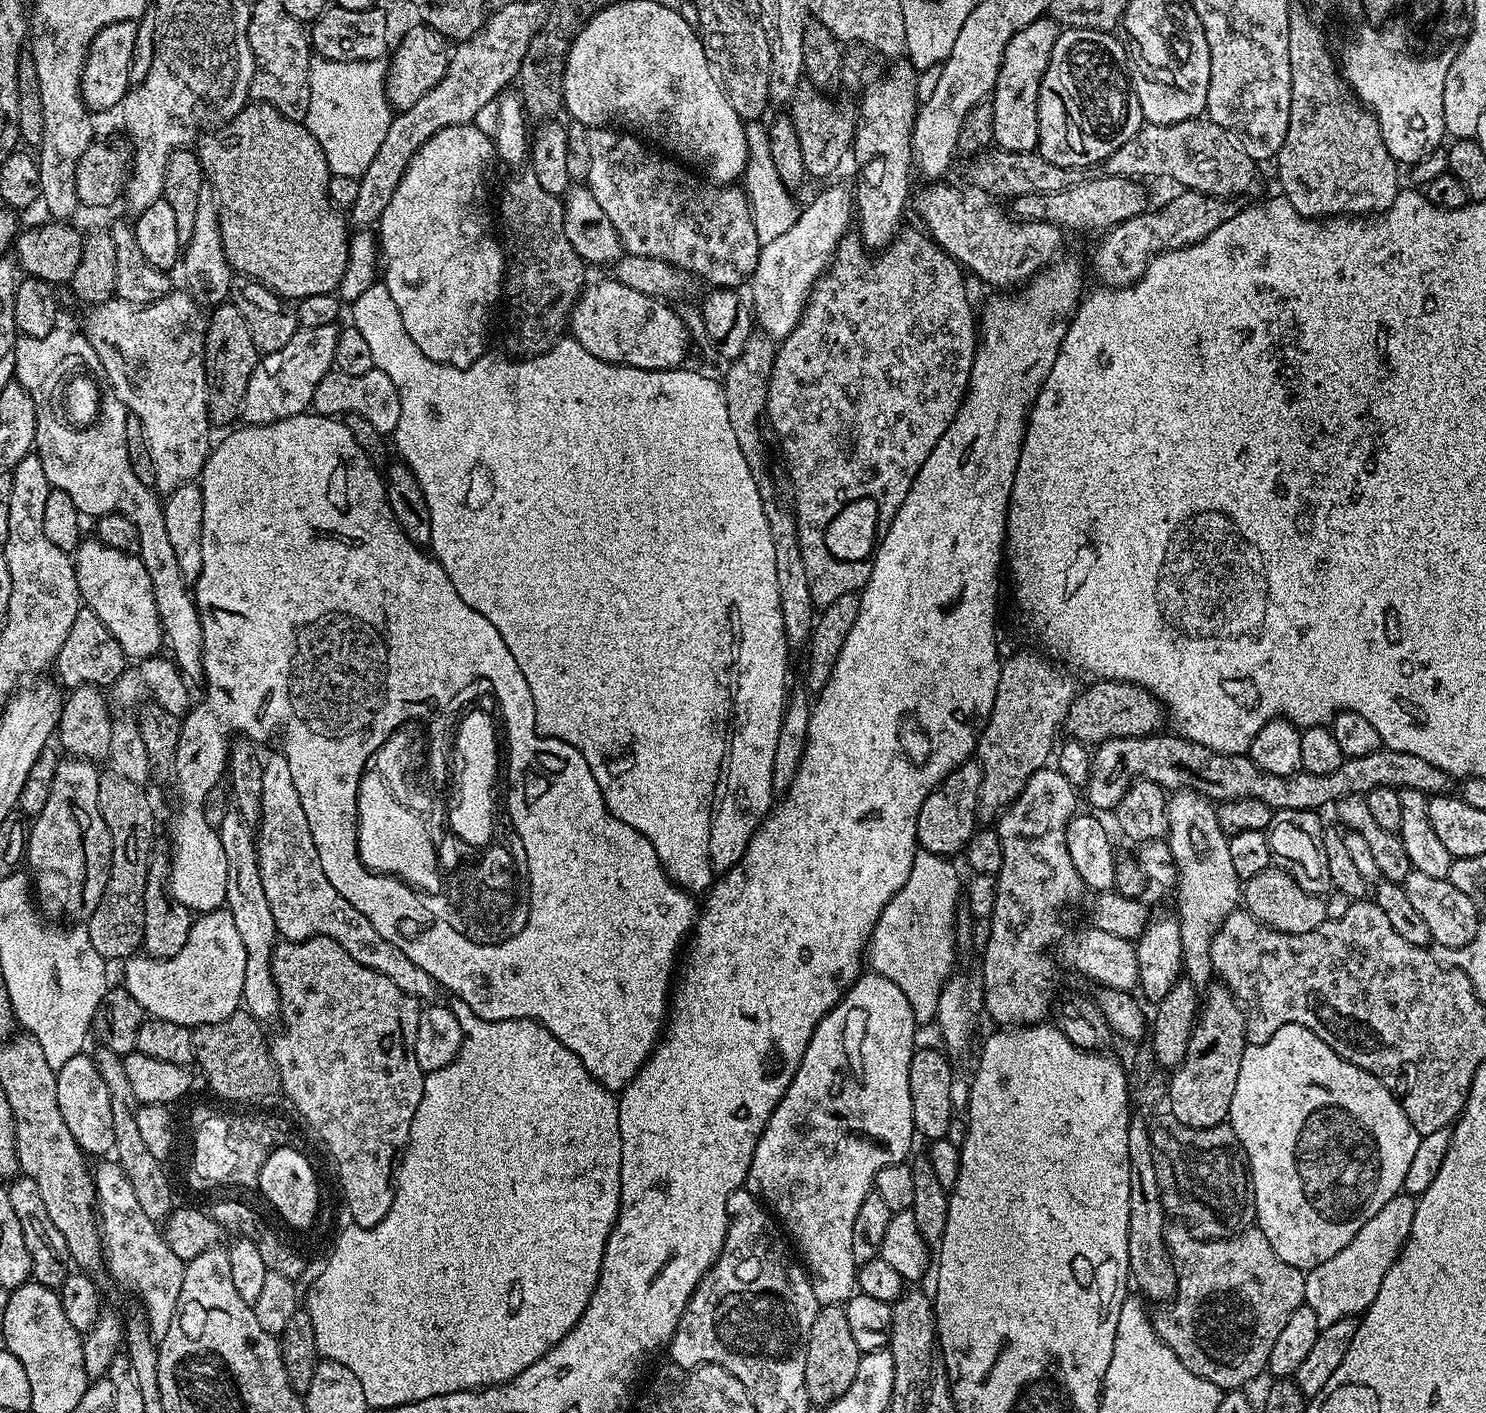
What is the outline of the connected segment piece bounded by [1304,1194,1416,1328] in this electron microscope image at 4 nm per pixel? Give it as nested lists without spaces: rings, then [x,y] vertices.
[[[1407,1194],[1395,1196],[1334,1258],[1326,1258],[1317,1268],[1307,1269],[1304,1281],[1306,1294],[1304,1303],[1314,1310],[1320,1328],[1329,1328],[1334,1322],[1363,1314],[1372,1305],[1378,1290],[1382,1286],[1382,1278],[1386,1278],[1386,1270],[1398,1258],[1398,1254],[1408,1241],[1410,1226],[1416,1214],[1416,1200]]]

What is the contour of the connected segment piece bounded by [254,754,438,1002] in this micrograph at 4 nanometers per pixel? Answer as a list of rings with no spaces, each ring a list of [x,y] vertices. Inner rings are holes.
[[[279,754],[271,755],[272,756],[265,755],[263,757],[261,812],[258,827],[255,829],[254,835],[258,870],[262,878],[262,887],[266,892],[266,899],[270,902],[270,914],[274,914],[274,926],[276,927],[277,933],[279,933],[284,940],[309,940],[315,936],[329,936],[330,939],[334,942],[338,942],[342,946],[342,950],[346,950],[346,954],[350,954],[350,958],[354,958],[354,962],[358,962],[378,974],[386,974],[386,978],[390,978],[395,982],[398,986],[398,990],[402,990],[407,996],[413,996],[417,1002],[431,1001],[433,999],[431,996],[434,995],[435,992],[438,992],[438,985],[436,981],[430,978],[430,974],[426,974],[426,970],[422,970],[422,966],[414,966],[414,962],[410,962],[410,958],[406,958],[406,954],[402,954],[402,950],[398,950],[393,944],[386,942],[378,934],[378,930],[374,930],[374,926],[370,926],[366,914],[358,914],[358,910],[354,910],[354,906],[350,906],[350,902],[346,902],[346,898],[342,898],[342,894],[338,894],[338,890],[334,890],[334,886],[330,886],[330,882],[322,870],[322,862],[318,858],[318,850],[314,846],[314,838],[310,834],[310,822],[306,822],[306,810],[302,810],[302,801],[298,798],[298,790],[294,788],[294,777],[290,774],[290,762],[286,762],[286,758]]]

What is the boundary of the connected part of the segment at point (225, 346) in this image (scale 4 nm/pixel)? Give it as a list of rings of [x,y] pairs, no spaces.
[[[235,303],[215,305],[211,312],[204,329],[204,374],[208,387],[208,418],[213,425],[228,424],[240,415],[240,403],[246,394],[248,379],[256,365],[258,353],[254,340],[250,338],[246,318],[242,318]]]

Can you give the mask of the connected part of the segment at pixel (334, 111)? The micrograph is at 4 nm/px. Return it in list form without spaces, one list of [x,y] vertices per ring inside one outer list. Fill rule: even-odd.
[[[312,60],[310,66],[310,110],[303,123],[314,134],[316,141],[322,146],[326,158],[332,156],[328,165],[332,176],[359,177],[361,172],[370,166],[374,154],[378,154],[378,146],[382,146],[382,138],[386,138],[386,130],[390,126],[394,112],[384,95],[384,77],[386,64],[378,60]]]

